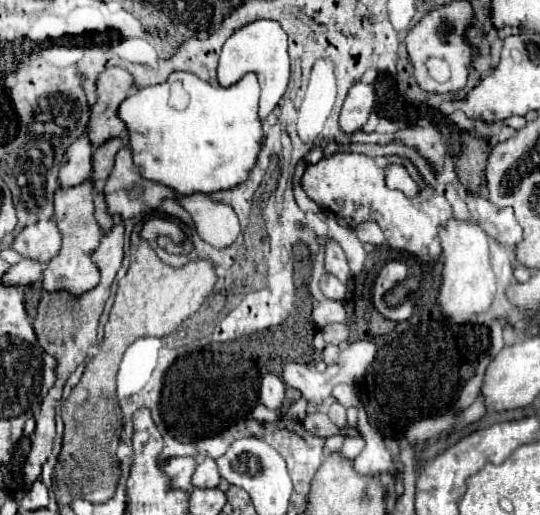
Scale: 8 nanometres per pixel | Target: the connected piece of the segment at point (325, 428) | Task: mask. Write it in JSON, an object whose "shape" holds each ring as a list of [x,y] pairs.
{"shape":[[[326,412],[308,414],[302,424],[304,424],[304,428],[306,428],[308,432],[312,432],[314,436],[320,436],[320,438],[330,438],[330,436],[334,436],[334,434],[342,434],[342,428],[334,426],[334,424],[330,422],[330,418],[326,416]]]}

